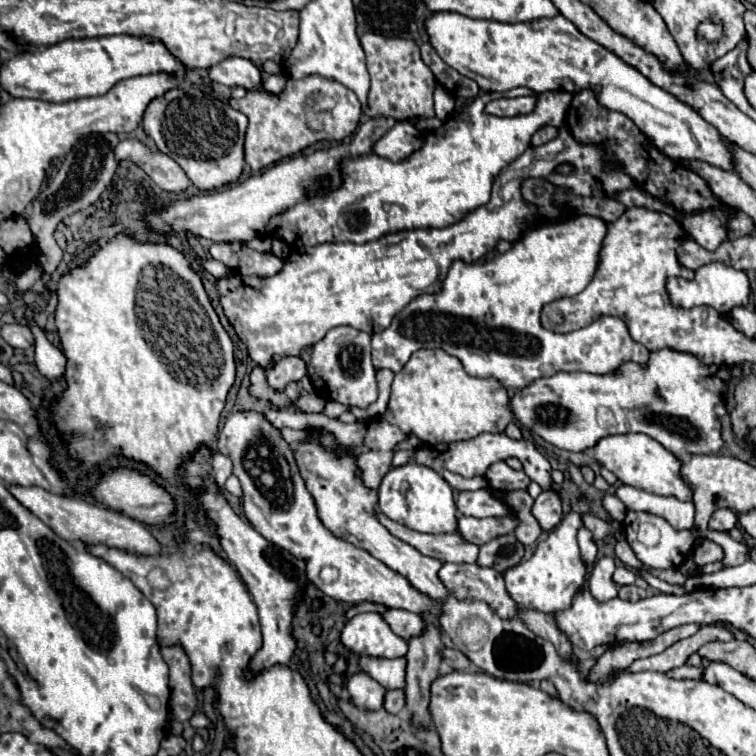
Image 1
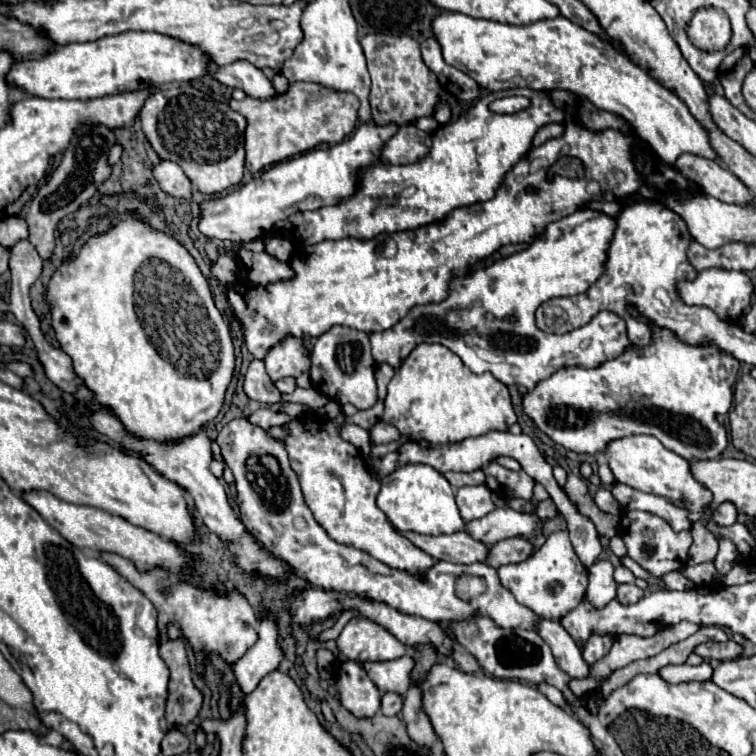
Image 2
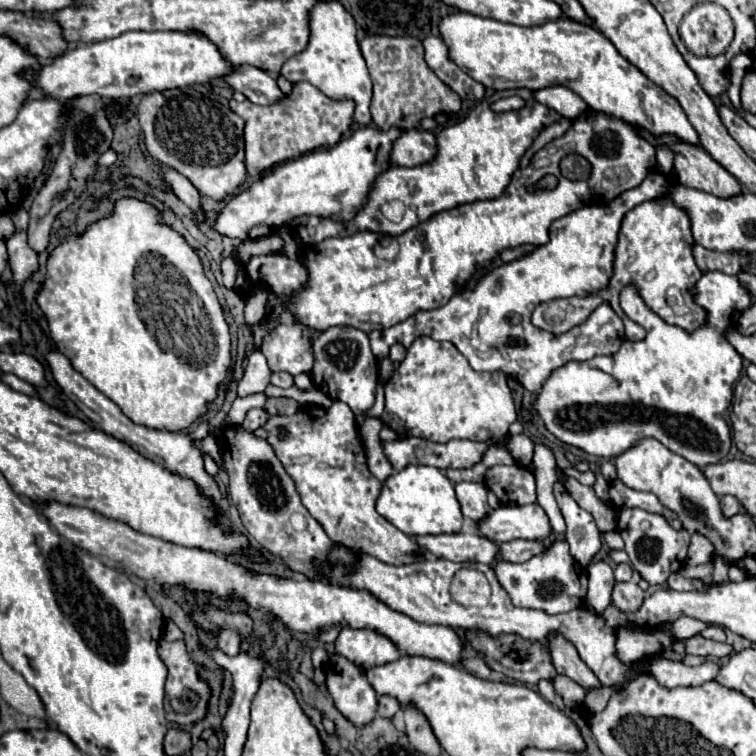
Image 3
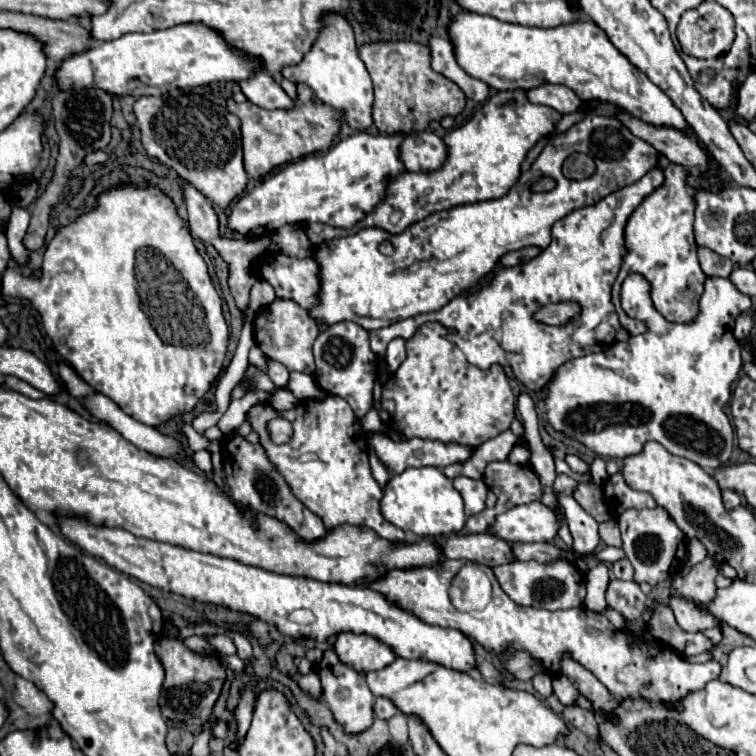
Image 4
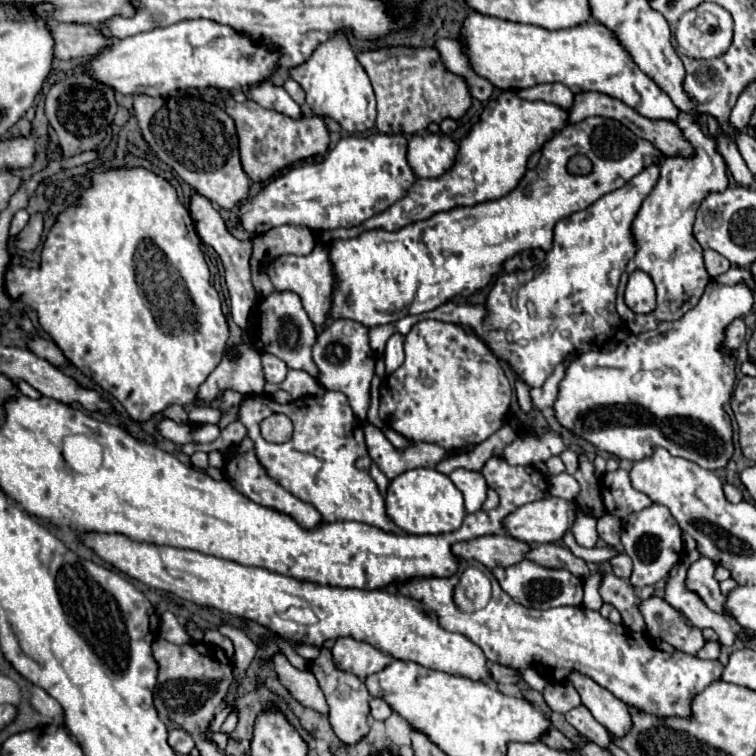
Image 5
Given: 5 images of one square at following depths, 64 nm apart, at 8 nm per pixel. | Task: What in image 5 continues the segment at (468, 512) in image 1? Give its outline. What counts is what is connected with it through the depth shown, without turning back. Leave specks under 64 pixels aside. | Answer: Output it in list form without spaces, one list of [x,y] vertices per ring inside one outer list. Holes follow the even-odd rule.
[[[458,468],[450,474],[450,480],[456,484],[456,488],[464,494],[466,500],[466,512],[476,512],[482,508],[486,500],[486,480],[480,472]]]

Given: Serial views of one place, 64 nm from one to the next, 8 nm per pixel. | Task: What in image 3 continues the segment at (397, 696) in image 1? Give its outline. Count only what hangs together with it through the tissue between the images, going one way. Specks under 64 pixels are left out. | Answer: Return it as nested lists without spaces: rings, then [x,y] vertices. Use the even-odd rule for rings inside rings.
[[[380,696],[378,698],[378,714],[382,718],[392,718],[398,710],[400,710],[400,704],[396,698],[392,698],[392,696]]]

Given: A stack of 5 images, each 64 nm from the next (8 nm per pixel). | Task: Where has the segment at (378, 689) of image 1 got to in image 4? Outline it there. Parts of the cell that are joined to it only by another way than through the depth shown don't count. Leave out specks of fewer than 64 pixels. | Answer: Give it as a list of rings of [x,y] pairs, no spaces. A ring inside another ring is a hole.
[[[326,650],[320,664],[316,664],[314,670],[320,676],[322,688],[326,688],[326,700],[324,702],[328,704],[328,708],[334,714],[334,720],[344,728],[344,732],[354,736],[354,734],[360,734],[360,732],[368,730],[372,726],[372,720],[374,720],[372,704],[374,704],[376,698],[370,692],[370,688],[366,684],[366,678],[360,676],[356,670],[348,668],[346,664],[342,664],[334,650]]]

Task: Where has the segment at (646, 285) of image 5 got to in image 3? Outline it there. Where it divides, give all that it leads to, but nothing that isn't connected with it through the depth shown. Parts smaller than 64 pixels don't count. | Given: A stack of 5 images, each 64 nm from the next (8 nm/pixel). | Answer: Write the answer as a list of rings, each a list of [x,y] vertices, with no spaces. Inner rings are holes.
[[[706,272],[698,280],[698,284],[692,288],[696,304],[706,310],[708,318],[704,324],[694,330],[686,332],[678,326],[666,324],[658,314],[654,314],[646,302],[642,300],[638,288],[634,284],[626,284],[620,292],[620,306],[626,312],[626,316],[634,322],[640,322],[646,328],[646,338],[642,342],[634,344],[634,350],[618,350],[610,356],[594,356],[592,360],[572,360],[558,370],[552,372],[552,376],[546,380],[544,388],[540,390],[534,410],[544,420],[544,426],[562,442],[572,444],[576,448],[586,450],[588,454],[594,454],[598,458],[616,458],[628,448],[636,446],[642,438],[656,438],[662,442],[668,450],[674,454],[686,458],[688,462],[696,464],[698,468],[704,468],[708,464],[716,464],[724,460],[730,452],[730,426],[722,418],[722,412],[730,406],[732,400],[732,384],[740,376],[742,370],[742,358],[734,350],[734,346],[726,340],[726,332],[730,324],[734,326],[740,314],[752,304],[748,292],[740,288],[740,282],[736,276],[724,276],[722,272]],[[678,418],[692,418],[696,422],[670,422]]]

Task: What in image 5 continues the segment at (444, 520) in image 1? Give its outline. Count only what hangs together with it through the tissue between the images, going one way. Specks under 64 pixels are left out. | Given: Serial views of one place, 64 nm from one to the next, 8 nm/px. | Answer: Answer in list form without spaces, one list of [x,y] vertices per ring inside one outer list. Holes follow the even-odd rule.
[[[414,468],[396,476],[386,492],[386,512],[402,532],[414,536],[454,532],[466,516],[462,492],[446,474],[440,474],[434,468]]]

